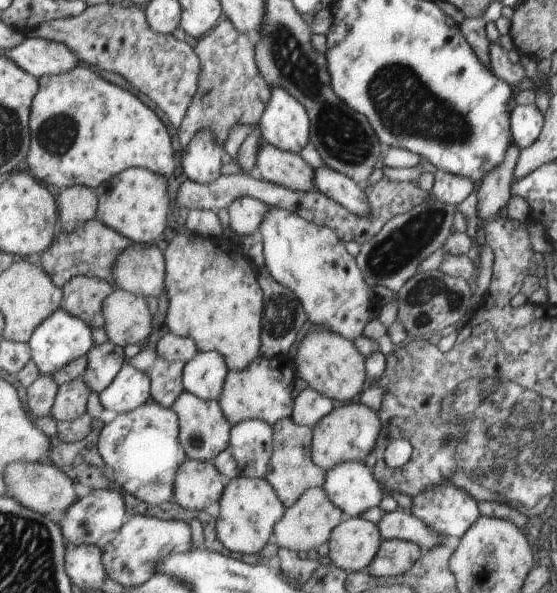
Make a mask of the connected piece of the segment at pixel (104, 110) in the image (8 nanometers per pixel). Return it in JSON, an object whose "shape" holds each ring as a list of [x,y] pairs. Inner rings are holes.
{"shape":[[[77,64],[75,68],[71,69],[68,73],[61,73],[52,76],[43,76],[38,79],[37,92],[32,96],[30,104],[30,111],[28,114],[28,129],[29,129],[29,144],[28,144],[28,157],[26,158],[26,166],[31,174],[36,175],[43,182],[49,183],[51,186],[58,186],[67,188],[73,185],[79,186],[99,186],[107,182],[111,177],[115,177],[117,173],[129,167],[141,167],[149,169],[154,173],[165,175],[169,177],[171,172],[175,170],[175,162],[173,162],[173,148],[169,144],[169,136],[165,126],[159,122],[159,118],[147,108],[145,104],[141,104],[131,92],[103,80],[95,70],[91,70],[89,65]]]}

